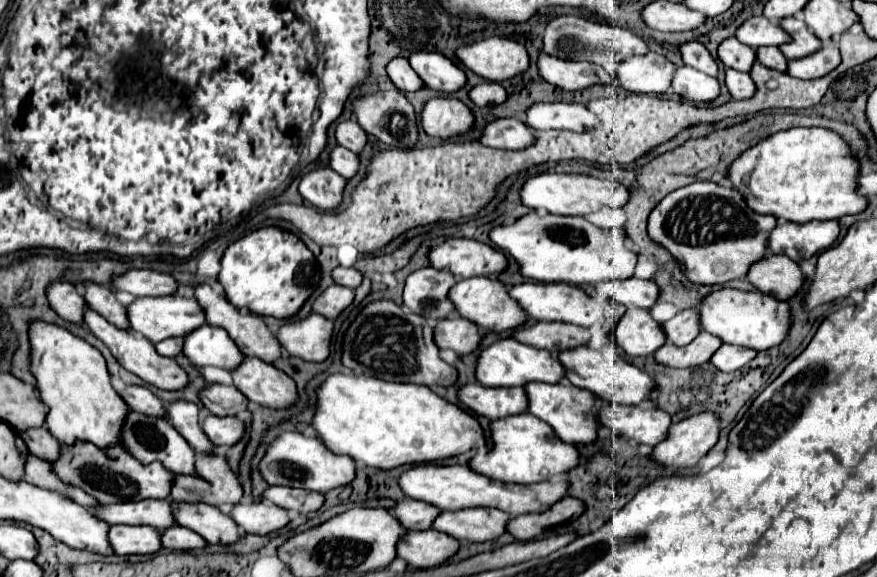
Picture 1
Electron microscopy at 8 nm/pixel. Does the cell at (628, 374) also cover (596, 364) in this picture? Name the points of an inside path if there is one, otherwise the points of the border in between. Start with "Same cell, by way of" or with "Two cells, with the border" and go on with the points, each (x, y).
Same cell, by way of (612, 370)

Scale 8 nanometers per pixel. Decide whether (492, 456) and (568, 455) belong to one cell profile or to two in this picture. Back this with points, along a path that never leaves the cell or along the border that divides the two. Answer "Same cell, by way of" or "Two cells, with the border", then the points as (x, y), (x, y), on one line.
Same cell, by way of (513, 440)

